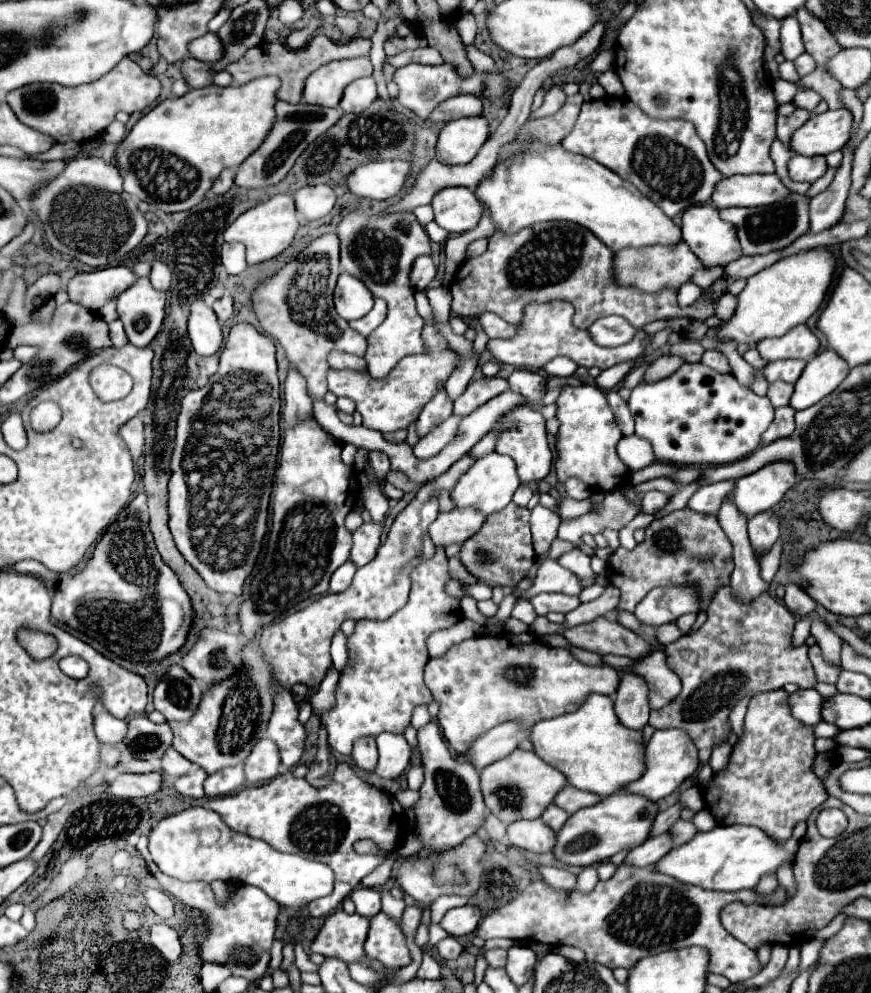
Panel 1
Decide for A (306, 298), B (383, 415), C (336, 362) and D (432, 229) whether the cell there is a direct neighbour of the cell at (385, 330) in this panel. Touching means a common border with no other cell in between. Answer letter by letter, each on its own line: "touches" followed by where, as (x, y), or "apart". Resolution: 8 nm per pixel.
A: touches (366, 346)
B: touches (404, 356)
C: touches (366, 364)
D: touches (428, 236)

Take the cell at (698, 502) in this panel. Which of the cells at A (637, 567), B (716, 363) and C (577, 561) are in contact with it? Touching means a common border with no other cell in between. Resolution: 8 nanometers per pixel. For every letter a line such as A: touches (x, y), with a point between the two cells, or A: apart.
A: touches (699, 511)
B: apart
C: apart

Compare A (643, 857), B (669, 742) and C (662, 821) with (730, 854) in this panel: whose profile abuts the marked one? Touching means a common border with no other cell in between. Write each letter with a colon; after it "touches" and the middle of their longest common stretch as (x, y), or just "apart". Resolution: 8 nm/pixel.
A: touches (664, 854)
B: apart
C: apart

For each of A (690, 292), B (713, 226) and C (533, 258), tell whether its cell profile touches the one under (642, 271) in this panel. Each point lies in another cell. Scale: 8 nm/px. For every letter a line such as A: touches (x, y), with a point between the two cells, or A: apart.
A: touches (692, 282)
B: touches (698, 256)
C: touches (636, 284)

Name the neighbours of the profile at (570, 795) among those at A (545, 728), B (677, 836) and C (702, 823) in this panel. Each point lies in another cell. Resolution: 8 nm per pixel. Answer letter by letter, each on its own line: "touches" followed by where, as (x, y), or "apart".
A: touches (584, 790)
B: apart
C: apart

